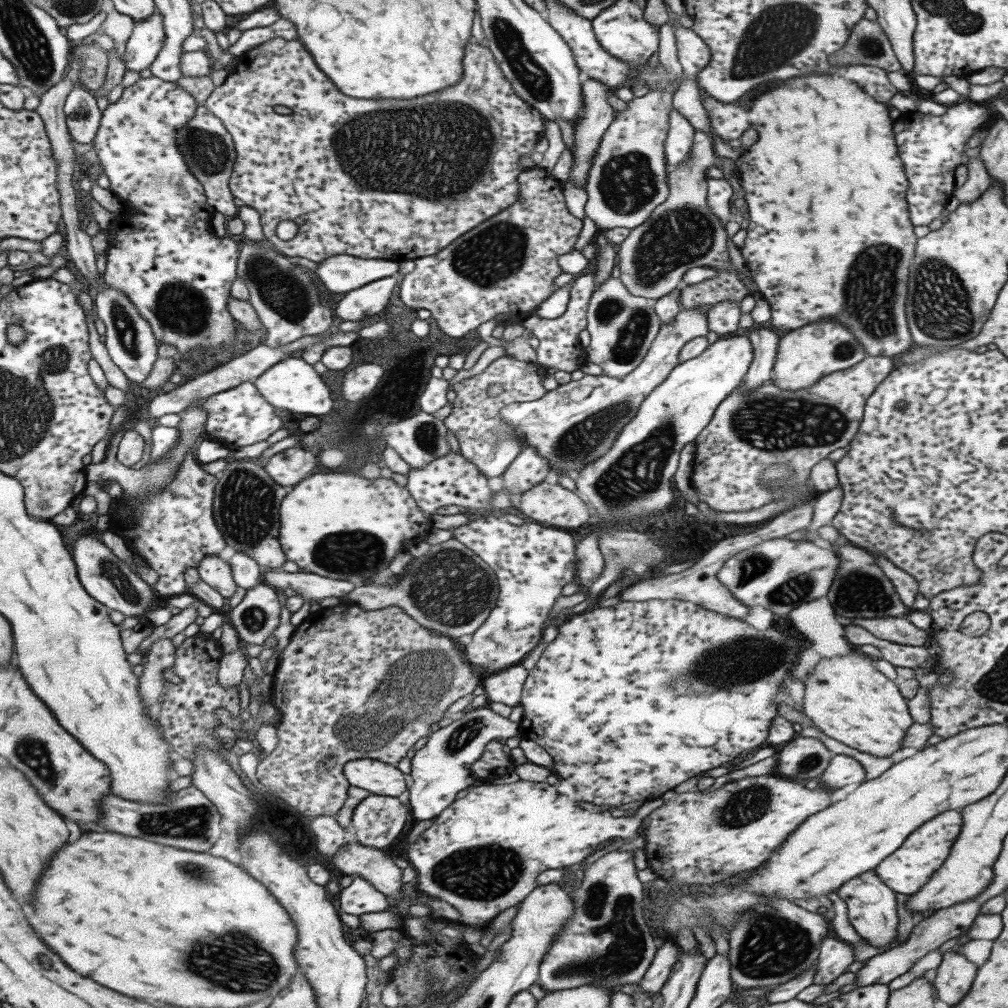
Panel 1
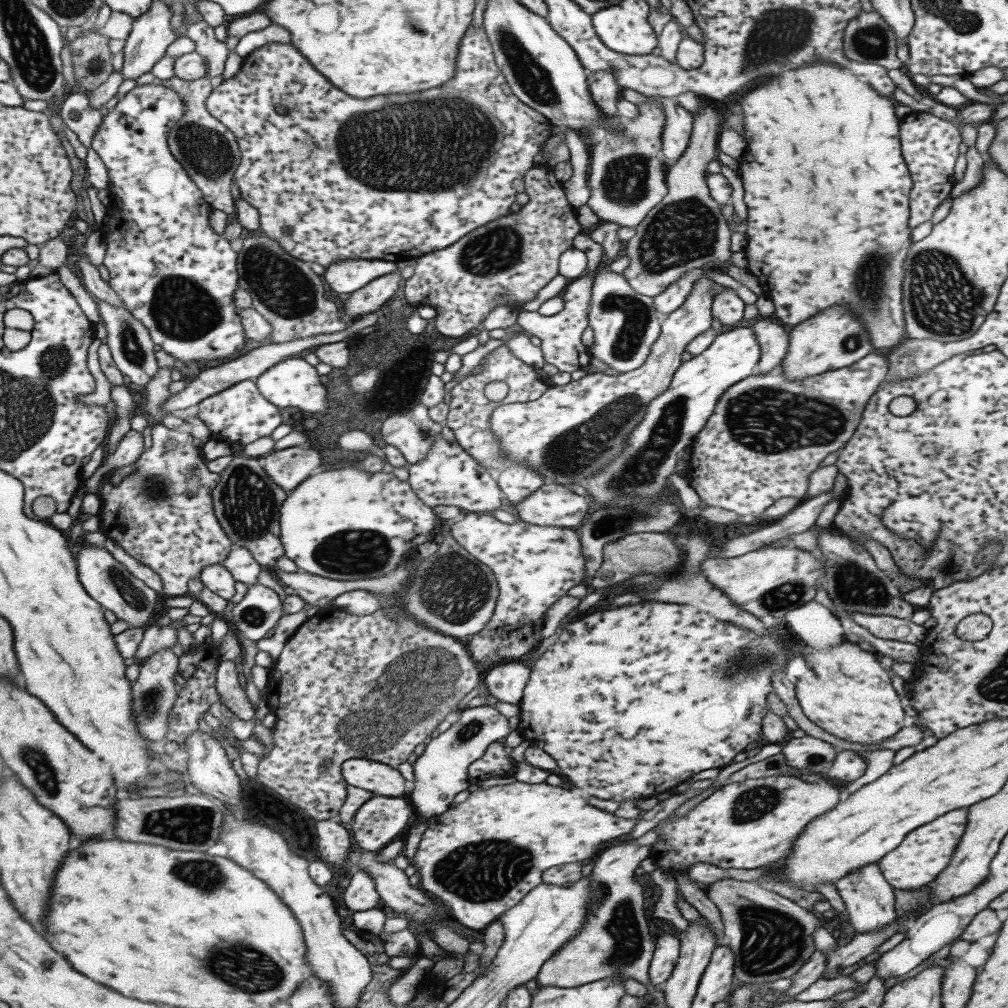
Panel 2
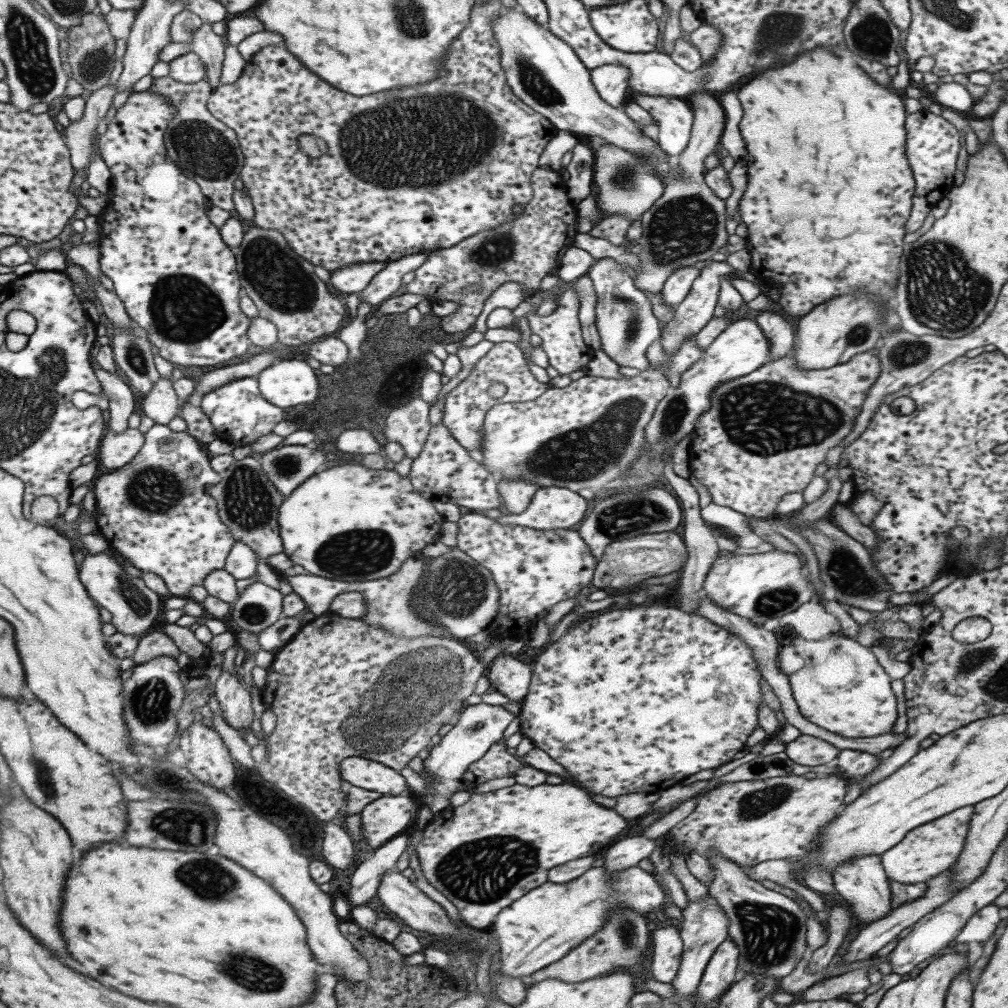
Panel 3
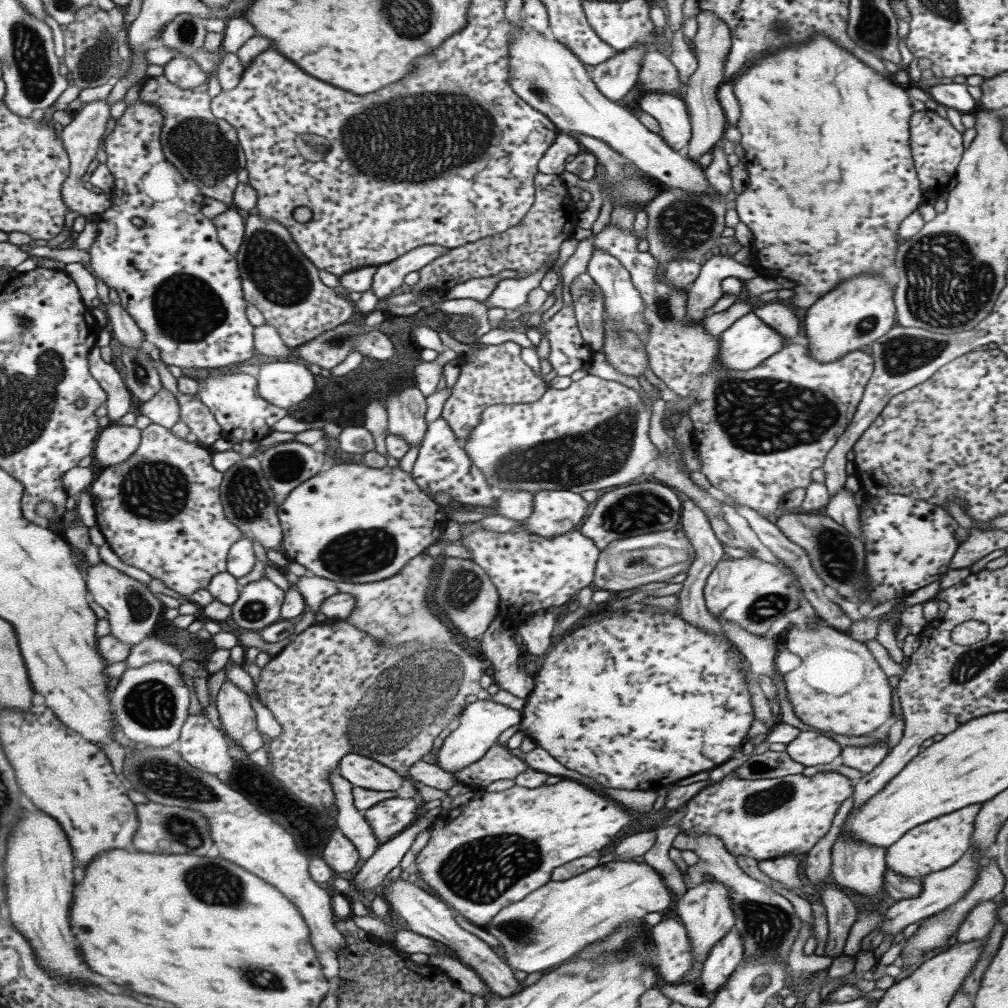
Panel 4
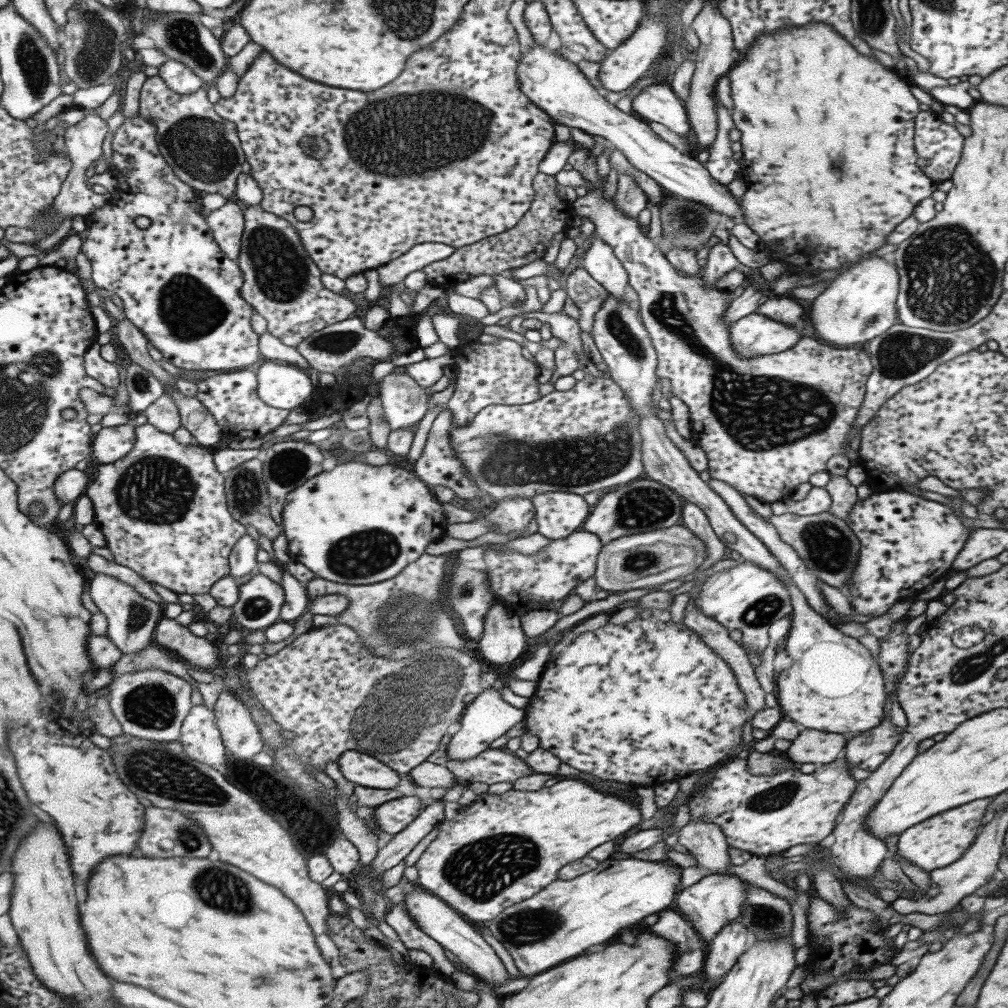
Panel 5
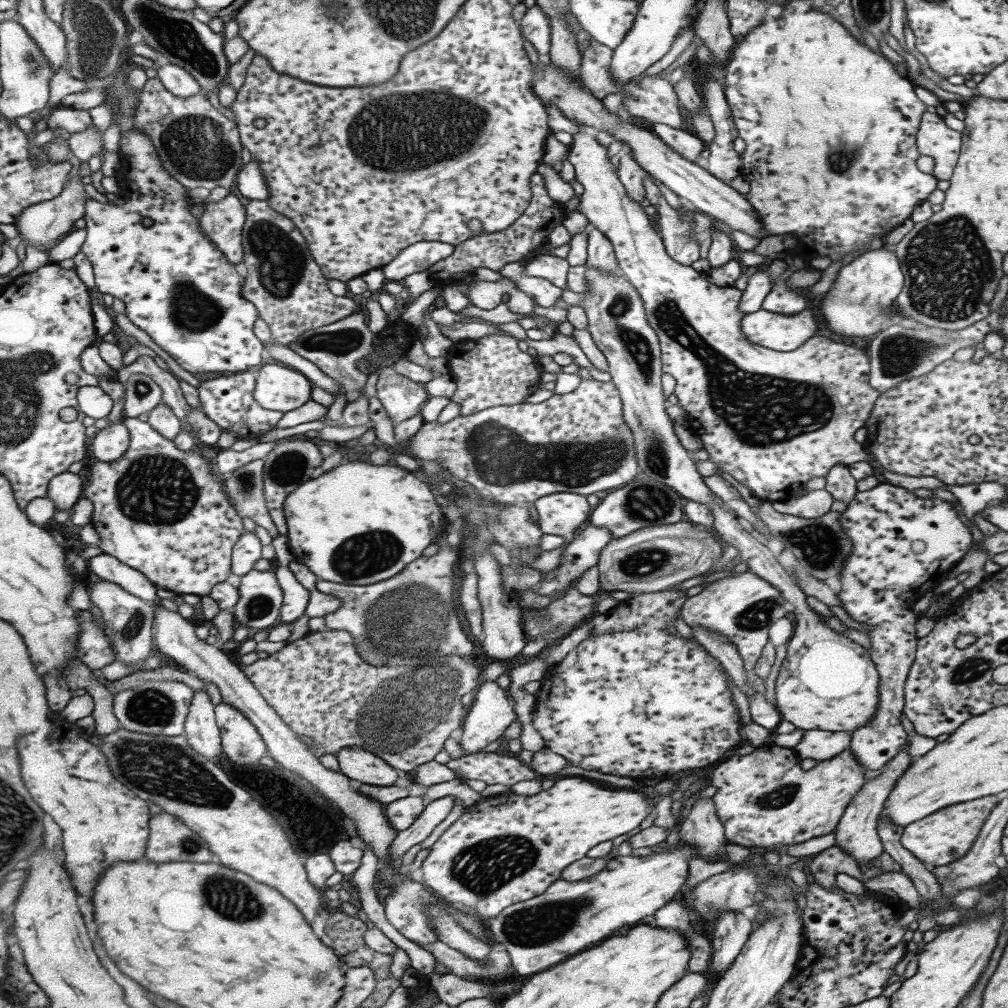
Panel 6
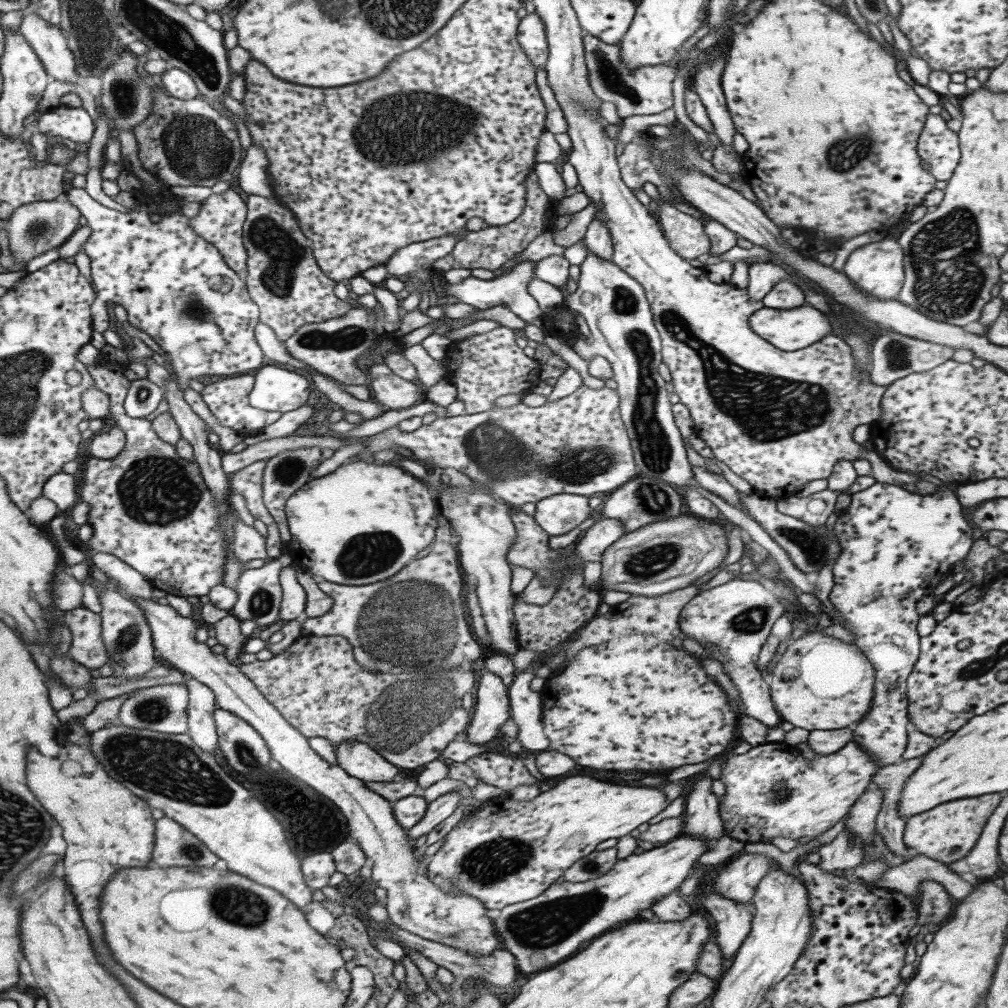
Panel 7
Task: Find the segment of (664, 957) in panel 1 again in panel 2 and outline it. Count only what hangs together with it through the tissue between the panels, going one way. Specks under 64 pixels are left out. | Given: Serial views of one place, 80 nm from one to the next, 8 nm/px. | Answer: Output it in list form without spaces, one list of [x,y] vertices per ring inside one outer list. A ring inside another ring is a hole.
[[[663,933],[654,939],[655,948],[648,966],[652,989],[669,978],[678,959],[680,941],[675,935]]]

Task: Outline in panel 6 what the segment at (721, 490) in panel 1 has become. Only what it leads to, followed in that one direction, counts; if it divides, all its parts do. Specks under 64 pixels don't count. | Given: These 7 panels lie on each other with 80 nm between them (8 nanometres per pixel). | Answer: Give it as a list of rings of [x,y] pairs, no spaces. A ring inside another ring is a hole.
[[[583,125],[578,127],[579,130],[575,134],[572,134],[572,142],[567,147],[568,151],[565,156],[574,168],[574,180],[579,182],[583,187],[583,193],[579,196],[579,204],[575,209],[575,212],[583,213],[583,216],[587,218],[589,225],[593,229],[599,230],[601,234],[609,240],[622,276],[625,277],[638,292],[639,298],[643,303],[643,308],[645,309],[647,324],[649,324],[649,328],[653,330],[655,336],[657,336],[657,342],[659,342],[661,372],[666,372],[675,380],[672,398],[677,398],[678,404],[686,412],[687,429],[693,436],[697,436],[697,438],[701,440],[703,449],[707,452],[709,460],[716,466],[717,475],[727,477],[743,491],[750,492],[753,496],[763,501],[787,500],[787,498],[791,498],[791,496],[798,495],[807,480],[825,476],[825,474],[838,462],[845,465],[850,465],[859,461],[869,463],[873,472],[872,476],[875,477],[878,482],[892,484],[893,486],[898,486],[907,489],[908,491],[916,488],[931,490],[933,488],[941,487],[944,489],[943,482],[937,481],[937,479],[932,478],[931,476],[921,476],[917,478],[917,476],[891,474],[889,473],[889,470],[883,470],[881,466],[877,466],[878,462],[872,459],[872,456],[867,452],[867,449],[862,444],[856,443],[853,440],[856,429],[864,426],[864,422],[869,418],[875,399],[878,397],[878,392],[874,388],[871,388],[868,383],[870,364],[866,352],[863,352],[861,349],[847,346],[847,344],[833,342],[833,340],[829,340],[829,338],[825,338],[825,336],[813,336],[812,338],[807,339],[807,341],[799,346],[799,348],[789,352],[779,352],[778,350],[751,344],[749,340],[745,340],[745,336],[743,336],[741,330],[739,330],[739,322],[741,322],[741,318],[743,318],[744,315],[738,307],[742,291],[735,287],[715,286],[705,278],[705,274],[702,272],[695,272],[691,266],[683,266],[683,264],[673,262],[667,255],[667,252],[665,252],[661,238],[657,236],[657,232],[655,232],[656,228],[651,222],[651,218],[645,215],[640,204],[635,204],[635,202],[625,194],[623,185],[617,178],[616,170],[609,161],[609,157],[607,157],[607,147],[601,146],[593,136],[589,135],[588,127],[584,127]]]

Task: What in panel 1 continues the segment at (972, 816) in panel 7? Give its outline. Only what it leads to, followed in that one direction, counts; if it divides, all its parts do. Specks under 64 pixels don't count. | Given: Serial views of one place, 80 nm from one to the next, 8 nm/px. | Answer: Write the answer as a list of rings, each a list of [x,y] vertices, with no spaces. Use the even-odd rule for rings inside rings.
[[[947,810],[939,814],[937,818],[931,818],[929,822],[925,822],[909,833],[901,846],[889,854],[889,858],[885,858],[879,866],[875,867],[876,875],[894,893],[911,895],[917,892],[947,858],[951,845],[959,834],[961,823],[960,810]]]

